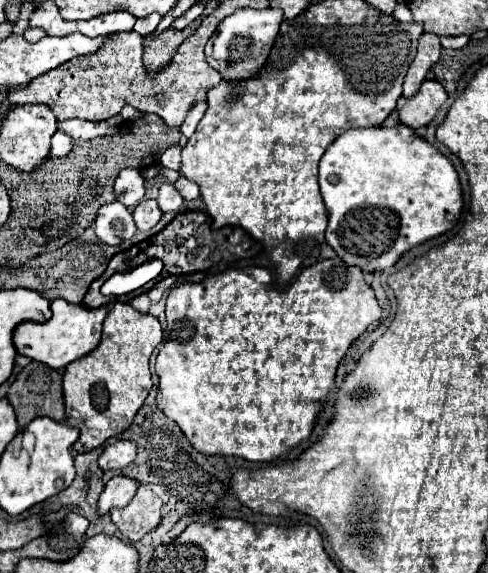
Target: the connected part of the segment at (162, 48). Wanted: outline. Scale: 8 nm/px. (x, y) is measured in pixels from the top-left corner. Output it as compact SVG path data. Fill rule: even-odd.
M199 17L199 19L195 19L191 25L187 25L181 31L169 27L169 29L165 29L159 35L145 35L143 37L143 47L145 47L143 65L145 65L145 69L149 73L157 73L161 67L165 67L171 61L171 57L177 51L177 47L183 43L183 39L191 37L199 29L201 21L203 19Z

